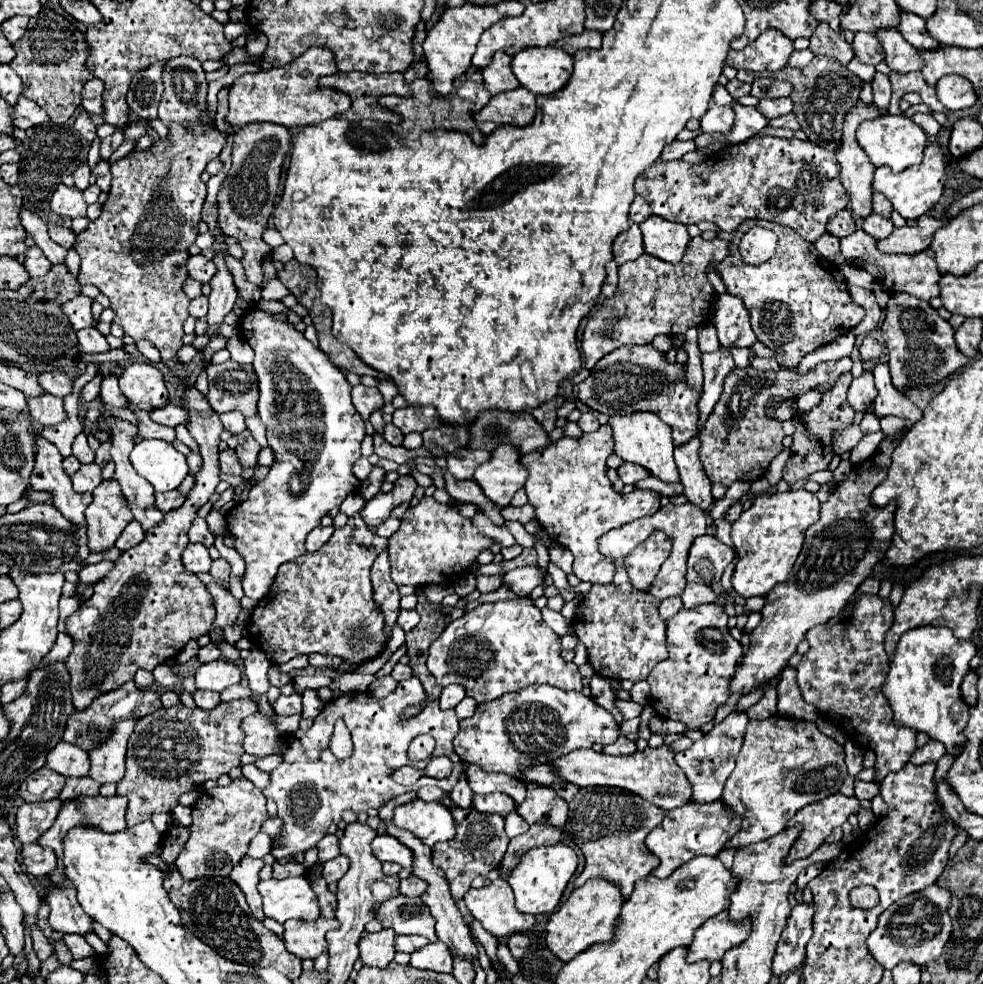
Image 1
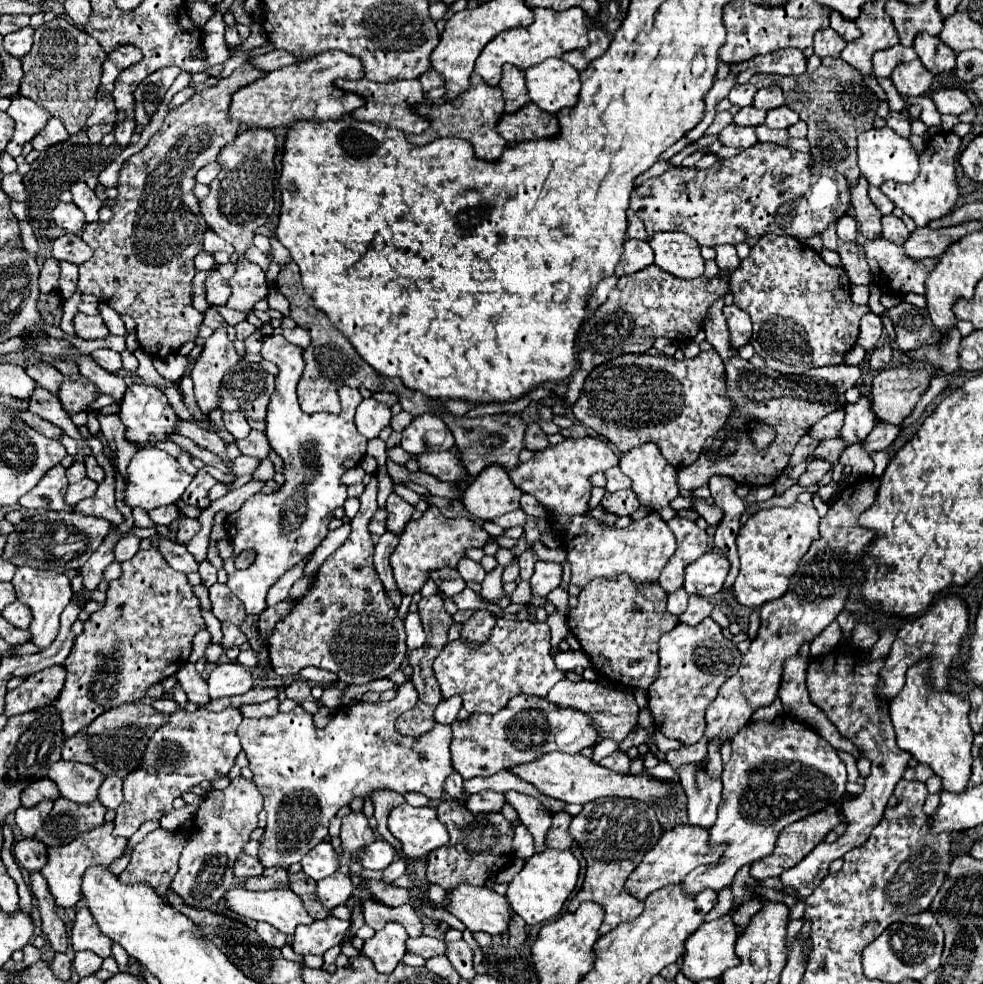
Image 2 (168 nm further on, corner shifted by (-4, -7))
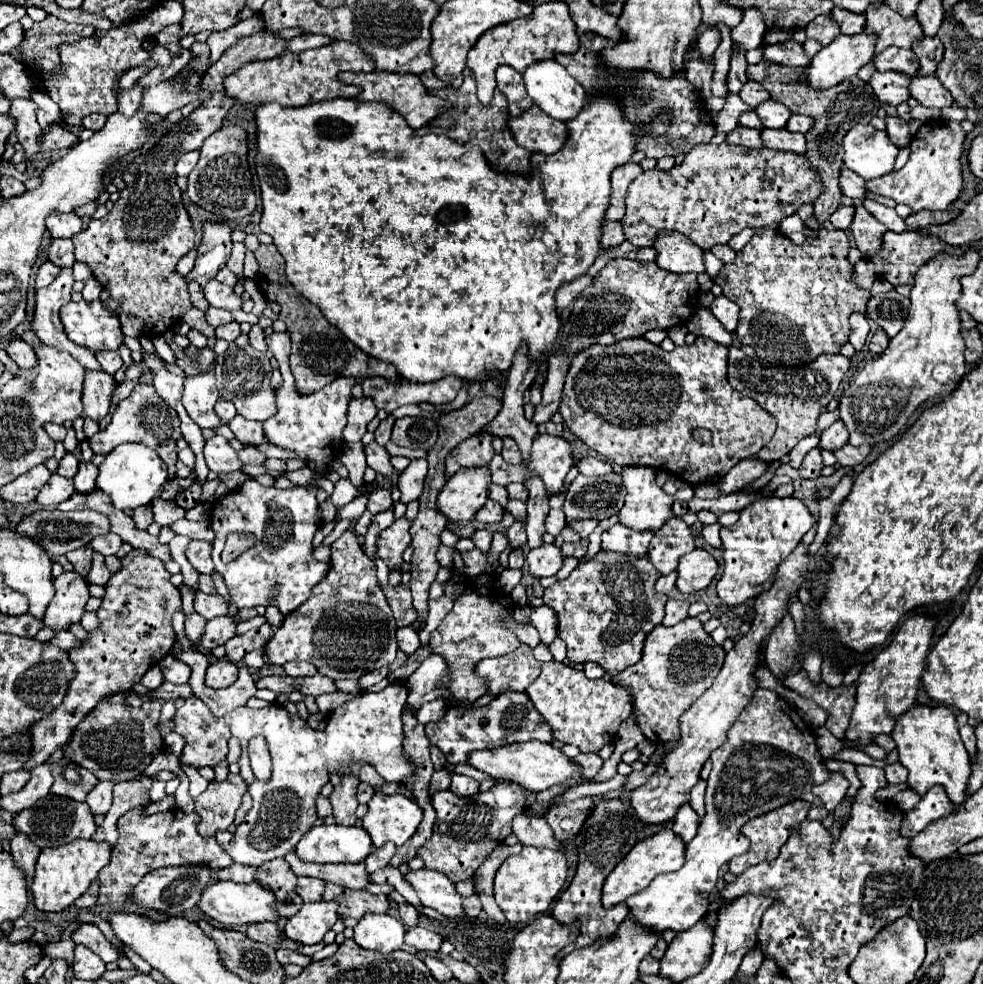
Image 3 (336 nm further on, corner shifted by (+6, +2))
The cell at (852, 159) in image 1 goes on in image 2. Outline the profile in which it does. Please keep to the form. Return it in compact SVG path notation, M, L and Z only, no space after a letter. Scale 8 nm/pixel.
M861 176L857 186L851 188L851 204L855 208L855 218L859 222L859 232L867 240L877 240L877 238L881 238L881 212L869 200L867 186L869 186L869 182L865 180L865 176Z

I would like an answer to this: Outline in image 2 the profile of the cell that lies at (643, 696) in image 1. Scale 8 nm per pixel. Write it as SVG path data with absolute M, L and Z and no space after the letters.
M561 680L559 684L555 684L555 688L551 688L551 692L547 694L547 700L551 704L557 704L559 708L575 708L579 712L585 712L597 730L597 736L601 740L611 738L611 740L623 740L633 728L637 728L637 714L639 708L635 704L633 694L611 688L611 686L601 686L599 682L589 682L589 680L581 680L581 682L569 682L569 680Z

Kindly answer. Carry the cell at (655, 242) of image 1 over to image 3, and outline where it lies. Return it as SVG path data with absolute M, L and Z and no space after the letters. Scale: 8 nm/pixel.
M661 231L653 243L657 251L655 263L671 273L701 273L705 271L703 265L703 251L685 235L677 231Z

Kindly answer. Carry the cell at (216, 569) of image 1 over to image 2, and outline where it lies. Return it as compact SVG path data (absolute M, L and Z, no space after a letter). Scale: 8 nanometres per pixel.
M213 584L209 588L209 600L211 600L211 612L221 622L231 622L239 626L245 620L245 608L241 600L227 588L227 584Z

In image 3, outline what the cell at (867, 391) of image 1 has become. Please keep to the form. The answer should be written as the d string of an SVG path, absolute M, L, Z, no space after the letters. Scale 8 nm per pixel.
M839 419L839 421L835 421L831 427L827 427L827 429L821 433L819 447L821 447L821 449L829 449L829 451L837 451L837 449L843 447L847 441L849 441L849 431L847 431L845 423Z

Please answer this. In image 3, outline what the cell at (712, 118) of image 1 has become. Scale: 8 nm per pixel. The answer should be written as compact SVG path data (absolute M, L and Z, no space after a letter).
M737 125L731 133L727 133L725 141L727 141L727 143L731 143L731 145L763 147L761 137L759 137L759 131L757 131L757 129L751 129L751 127L743 127L743 125Z

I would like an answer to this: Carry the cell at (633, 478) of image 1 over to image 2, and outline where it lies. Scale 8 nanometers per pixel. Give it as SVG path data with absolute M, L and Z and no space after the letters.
M613 466L613 468L605 470L605 478L607 478L607 484L605 484L607 492L617 492L617 490L631 488L631 480L627 480L627 476L621 472L619 466Z

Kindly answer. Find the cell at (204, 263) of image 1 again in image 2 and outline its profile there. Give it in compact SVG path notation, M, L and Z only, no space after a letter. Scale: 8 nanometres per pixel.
M211 272L213 276L207 278L205 282L205 288L207 288L207 300L211 306L225 306L229 296L231 296L231 288L229 284L225 284L221 280L221 276L217 272Z

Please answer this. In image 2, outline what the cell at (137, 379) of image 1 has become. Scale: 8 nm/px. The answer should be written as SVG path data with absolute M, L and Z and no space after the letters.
M133 384L127 388L125 398L121 402L119 418L125 424L127 440L137 446L147 446L147 444L169 440L169 436L175 432L175 424L179 422L179 416L171 408L163 390L159 390L155 386L145 386L145 384Z

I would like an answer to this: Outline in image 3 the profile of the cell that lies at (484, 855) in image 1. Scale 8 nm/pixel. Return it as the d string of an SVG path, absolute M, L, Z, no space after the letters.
M497 783L489 791L477 793L469 799L461 799L451 791L437 791L431 795L431 803L437 811L433 837L421 847L421 851L417 851L417 857L427 869L445 873L455 883L469 879L491 855L491 851L511 833L513 815L527 805L525 793L527 791L515 783Z

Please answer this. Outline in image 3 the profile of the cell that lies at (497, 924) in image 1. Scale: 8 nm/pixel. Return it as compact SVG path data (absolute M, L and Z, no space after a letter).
M421 869L421 871L409 871L405 879L415 887L425 907L435 909L445 917L453 919L465 917L463 895L455 889L455 883L443 873Z

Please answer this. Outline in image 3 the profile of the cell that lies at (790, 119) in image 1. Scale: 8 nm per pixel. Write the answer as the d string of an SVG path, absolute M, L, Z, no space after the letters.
M793 113L791 119L787 121L787 129L789 131L799 131L799 133L807 133L807 129L811 127L811 119L807 115L797 115Z

